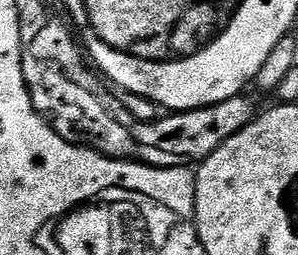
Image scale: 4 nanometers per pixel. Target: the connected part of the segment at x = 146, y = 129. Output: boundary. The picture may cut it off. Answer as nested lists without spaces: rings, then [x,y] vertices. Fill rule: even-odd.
[[[30,50],[24,51],[23,54],[22,76],[26,80],[27,90],[30,92],[35,110],[51,123],[57,134],[67,143],[73,143],[75,146],[87,146],[107,158],[137,161],[149,167],[173,168],[184,166],[186,162],[190,162],[189,160],[203,161],[213,151],[216,151],[229,136],[233,136],[241,128],[247,127],[257,116],[254,104],[247,99],[246,95],[242,94],[204,109],[176,111],[162,115],[156,121],[139,121],[131,112],[126,111],[121,100],[117,100],[114,91],[111,91],[106,85],[101,84],[93,88],[91,94],[81,92],[81,88],[78,88],[77,84],[59,74],[57,65],[38,60]],[[61,94],[65,94],[69,99],[61,102]]]

